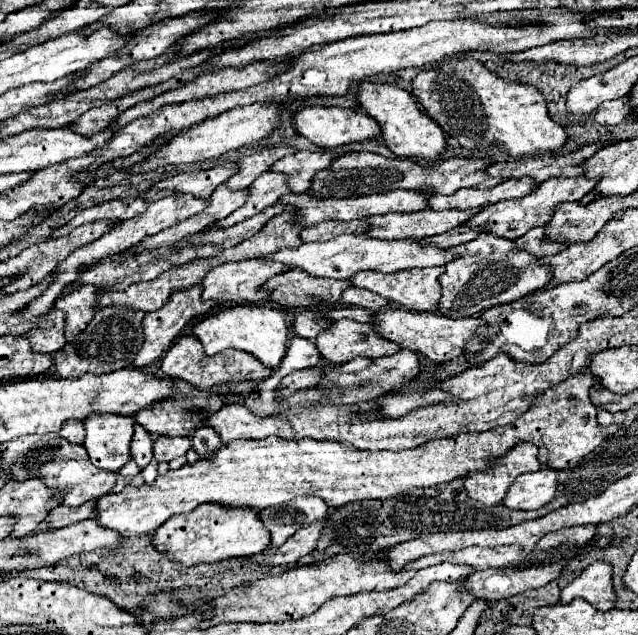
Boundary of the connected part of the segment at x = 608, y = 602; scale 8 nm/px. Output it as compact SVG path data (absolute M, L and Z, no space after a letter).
M593 562L587 566L569 586L561 592L561 602L567 604L575 598L587 600L595 610L607 612L615 608L615 590L613 590L613 568L607 562Z

